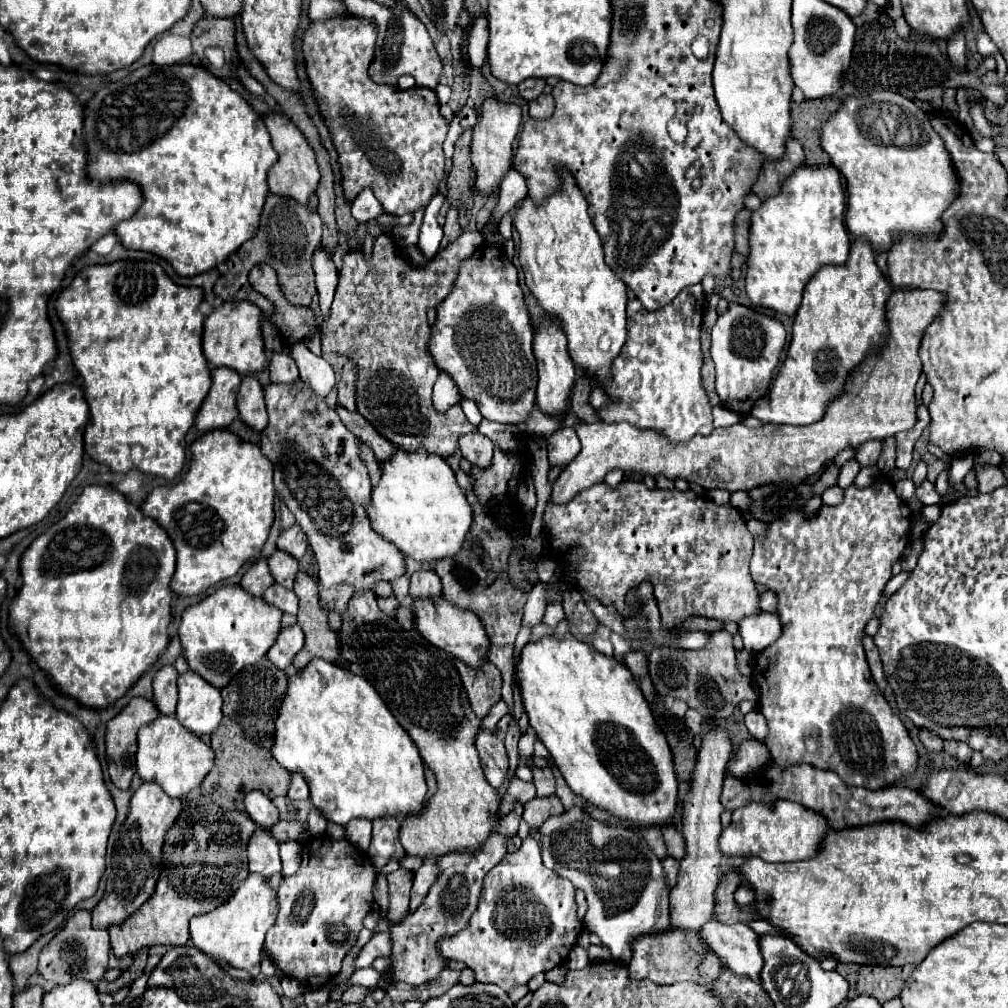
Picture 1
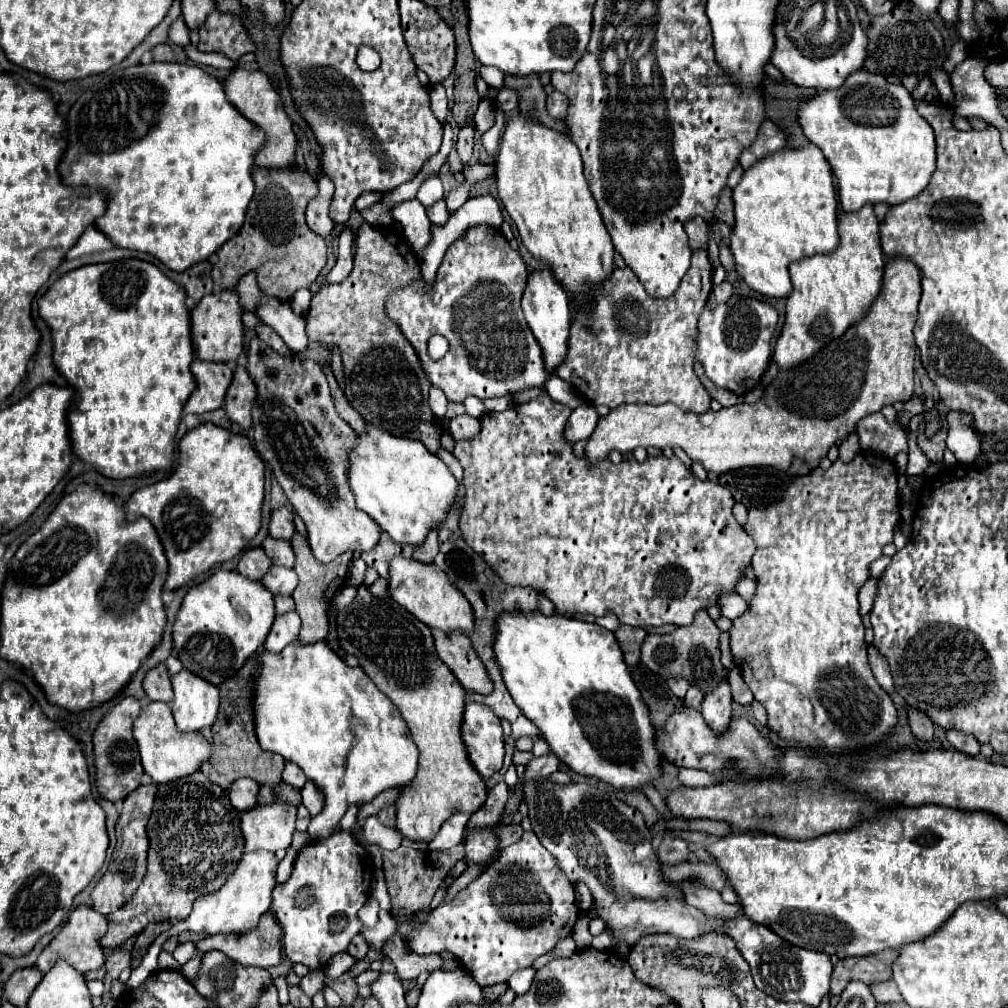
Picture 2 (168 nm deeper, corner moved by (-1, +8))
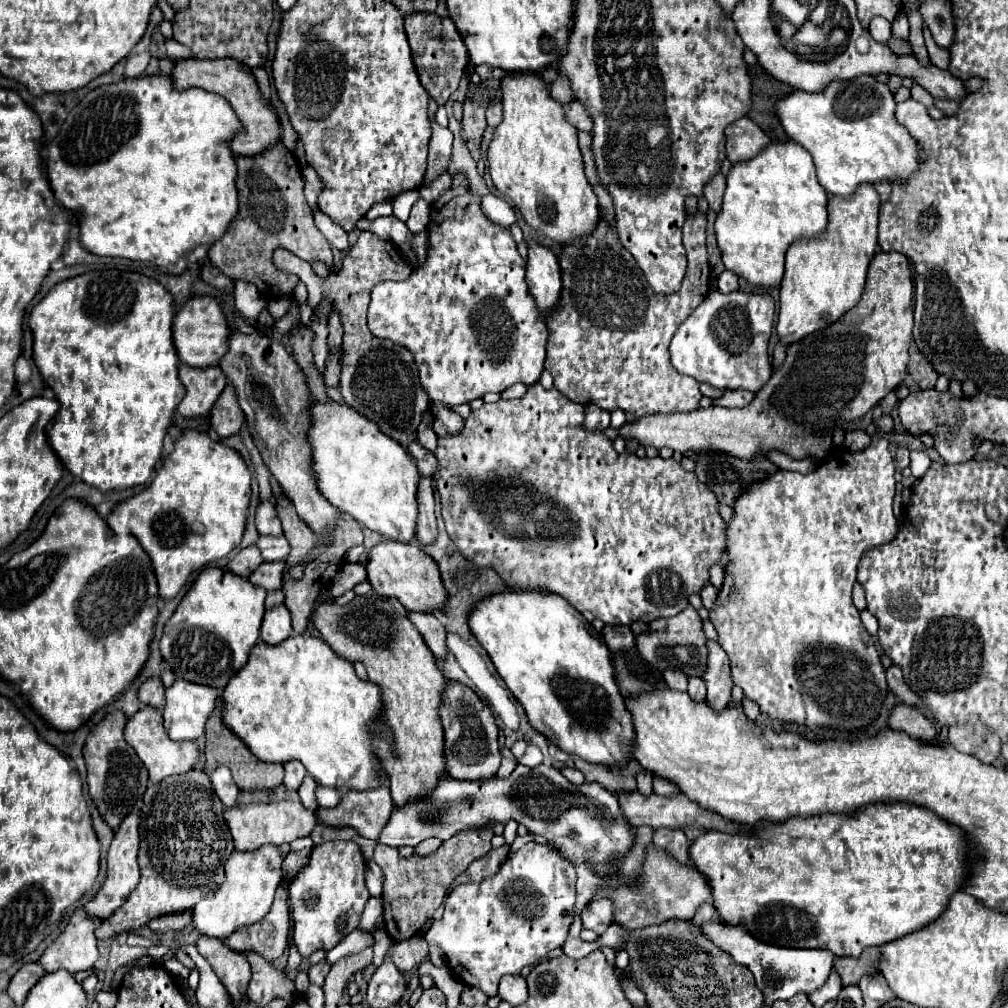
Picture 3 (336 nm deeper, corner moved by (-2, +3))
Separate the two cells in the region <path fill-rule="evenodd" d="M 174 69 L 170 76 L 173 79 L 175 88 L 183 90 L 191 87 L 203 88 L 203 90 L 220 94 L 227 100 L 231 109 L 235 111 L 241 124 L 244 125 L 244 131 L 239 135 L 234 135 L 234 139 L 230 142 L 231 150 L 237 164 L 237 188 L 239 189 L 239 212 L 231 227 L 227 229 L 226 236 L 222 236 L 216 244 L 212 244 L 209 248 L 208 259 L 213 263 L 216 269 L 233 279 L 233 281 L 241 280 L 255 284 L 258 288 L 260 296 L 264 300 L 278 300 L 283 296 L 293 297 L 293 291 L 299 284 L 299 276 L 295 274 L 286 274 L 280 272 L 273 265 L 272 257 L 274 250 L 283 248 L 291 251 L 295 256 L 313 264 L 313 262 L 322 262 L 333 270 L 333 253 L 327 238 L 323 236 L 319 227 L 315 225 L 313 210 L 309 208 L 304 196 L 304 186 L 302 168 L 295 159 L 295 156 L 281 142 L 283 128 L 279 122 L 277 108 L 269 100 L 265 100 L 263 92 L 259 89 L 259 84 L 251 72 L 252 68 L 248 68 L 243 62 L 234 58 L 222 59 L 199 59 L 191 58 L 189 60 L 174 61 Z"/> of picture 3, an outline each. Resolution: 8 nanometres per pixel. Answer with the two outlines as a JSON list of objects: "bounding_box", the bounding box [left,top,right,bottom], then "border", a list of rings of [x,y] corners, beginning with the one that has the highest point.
[{"bounding_box":[170,57,283,155],"border":[[[193,57],[189,60],[176,60],[174,64],[170,76],[175,88],[183,90],[198,87],[220,94],[235,111],[235,115],[244,125],[244,131],[239,135],[234,135],[234,139],[230,142],[234,155],[262,155],[265,151],[274,148],[276,144],[282,143],[283,128],[279,122],[279,116],[277,116],[278,110],[271,101],[269,102],[263,97],[263,92],[259,89],[259,84],[251,72],[252,68],[248,68],[243,62],[234,58],[208,60]]]},{"bounding_box":[208,143,335,300],"border":[[[283,143],[276,144],[262,155],[234,157],[238,171],[239,212],[226,236],[209,248],[208,259],[229,279],[255,284],[264,300],[293,297],[299,276],[275,268],[272,262],[274,250],[283,248],[291,251],[309,264],[322,262],[331,271],[335,267],[332,245],[315,225],[314,211],[305,201],[302,168]]]}]

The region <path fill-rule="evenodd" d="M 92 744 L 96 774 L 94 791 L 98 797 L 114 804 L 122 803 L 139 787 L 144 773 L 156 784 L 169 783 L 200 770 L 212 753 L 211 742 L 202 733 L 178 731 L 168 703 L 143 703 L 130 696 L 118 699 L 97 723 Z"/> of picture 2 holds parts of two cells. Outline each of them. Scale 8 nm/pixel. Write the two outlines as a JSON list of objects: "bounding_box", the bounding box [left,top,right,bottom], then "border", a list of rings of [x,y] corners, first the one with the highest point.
[{"bounding_box":[92,697,144,804],"border":[[[123,697],[118,699],[109,711],[97,723],[92,737],[94,744],[94,791],[98,797],[114,804],[122,803],[125,797],[139,787],[144,771],[138,751],[138,744],[134,739],[133,723],[144,703],[135,697]]]},{"bounding_box":[133,701,212,784],"border":[[[161,701],[144,703],[140,715],[134,720],[133,734],[144,773],[156,784],[169,783],[185,778],[200,770],[200,766],[210,758],[212,745],[200,732],[181,733],[174,724],[174,716],[168,703]]]}]

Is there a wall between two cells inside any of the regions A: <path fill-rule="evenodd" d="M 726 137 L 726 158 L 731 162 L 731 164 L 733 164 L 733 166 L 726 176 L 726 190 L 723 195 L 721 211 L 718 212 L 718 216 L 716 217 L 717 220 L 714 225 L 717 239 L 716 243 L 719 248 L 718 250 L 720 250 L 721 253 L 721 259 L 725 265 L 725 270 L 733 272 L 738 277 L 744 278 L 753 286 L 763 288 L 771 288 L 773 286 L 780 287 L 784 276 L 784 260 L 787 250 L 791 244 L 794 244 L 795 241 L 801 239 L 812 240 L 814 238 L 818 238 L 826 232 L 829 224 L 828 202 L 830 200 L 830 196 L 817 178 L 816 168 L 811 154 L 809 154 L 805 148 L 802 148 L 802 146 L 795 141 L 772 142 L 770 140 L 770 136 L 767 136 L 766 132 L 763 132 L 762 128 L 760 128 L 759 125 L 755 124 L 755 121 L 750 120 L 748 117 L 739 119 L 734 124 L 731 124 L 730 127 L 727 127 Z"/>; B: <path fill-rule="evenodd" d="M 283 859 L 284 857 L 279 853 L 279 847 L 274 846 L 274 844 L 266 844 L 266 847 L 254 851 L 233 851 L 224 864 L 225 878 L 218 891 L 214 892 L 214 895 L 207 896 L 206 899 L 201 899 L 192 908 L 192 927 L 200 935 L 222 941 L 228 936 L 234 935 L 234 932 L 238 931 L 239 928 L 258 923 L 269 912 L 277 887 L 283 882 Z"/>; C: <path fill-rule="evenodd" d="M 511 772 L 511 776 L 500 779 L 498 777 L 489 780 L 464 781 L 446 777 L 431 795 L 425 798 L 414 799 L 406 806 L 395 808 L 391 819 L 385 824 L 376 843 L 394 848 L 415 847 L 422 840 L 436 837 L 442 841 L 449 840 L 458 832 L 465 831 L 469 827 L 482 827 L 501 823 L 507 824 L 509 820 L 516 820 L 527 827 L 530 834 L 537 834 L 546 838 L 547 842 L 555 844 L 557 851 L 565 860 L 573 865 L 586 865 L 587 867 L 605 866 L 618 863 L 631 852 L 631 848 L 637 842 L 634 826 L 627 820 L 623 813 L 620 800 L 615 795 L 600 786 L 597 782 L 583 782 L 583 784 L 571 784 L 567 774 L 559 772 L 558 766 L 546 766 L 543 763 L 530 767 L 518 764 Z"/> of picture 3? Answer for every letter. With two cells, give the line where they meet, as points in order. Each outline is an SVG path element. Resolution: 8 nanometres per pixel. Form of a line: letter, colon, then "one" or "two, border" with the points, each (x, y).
A: two, border (772, 142), (753, 158), (733, 165)
B: one
C: one

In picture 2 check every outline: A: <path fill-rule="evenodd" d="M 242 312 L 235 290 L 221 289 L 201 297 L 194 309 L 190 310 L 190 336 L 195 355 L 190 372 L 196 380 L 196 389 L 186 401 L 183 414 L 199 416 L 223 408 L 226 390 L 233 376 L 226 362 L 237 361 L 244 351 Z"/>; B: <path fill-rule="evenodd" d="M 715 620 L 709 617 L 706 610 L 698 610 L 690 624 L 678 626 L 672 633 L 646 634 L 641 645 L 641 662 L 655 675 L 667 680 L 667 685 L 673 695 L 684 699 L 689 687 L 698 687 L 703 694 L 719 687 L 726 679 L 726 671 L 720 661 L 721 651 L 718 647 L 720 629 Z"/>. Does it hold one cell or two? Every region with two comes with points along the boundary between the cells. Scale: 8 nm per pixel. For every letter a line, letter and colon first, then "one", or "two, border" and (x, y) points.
A: two, border (195, 358), (210, 360), (225, 363)
B: two, border (666, 679), (683, 677), (691, 685)

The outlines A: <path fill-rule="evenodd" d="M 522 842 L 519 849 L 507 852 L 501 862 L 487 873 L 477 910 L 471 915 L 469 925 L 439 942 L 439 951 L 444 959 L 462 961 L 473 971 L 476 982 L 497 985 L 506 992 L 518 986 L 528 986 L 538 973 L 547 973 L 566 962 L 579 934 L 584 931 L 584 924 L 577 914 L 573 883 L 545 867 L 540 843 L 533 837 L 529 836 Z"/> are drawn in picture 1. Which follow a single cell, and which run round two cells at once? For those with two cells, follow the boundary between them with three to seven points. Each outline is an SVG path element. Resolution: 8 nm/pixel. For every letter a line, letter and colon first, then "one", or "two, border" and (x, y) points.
A: one

